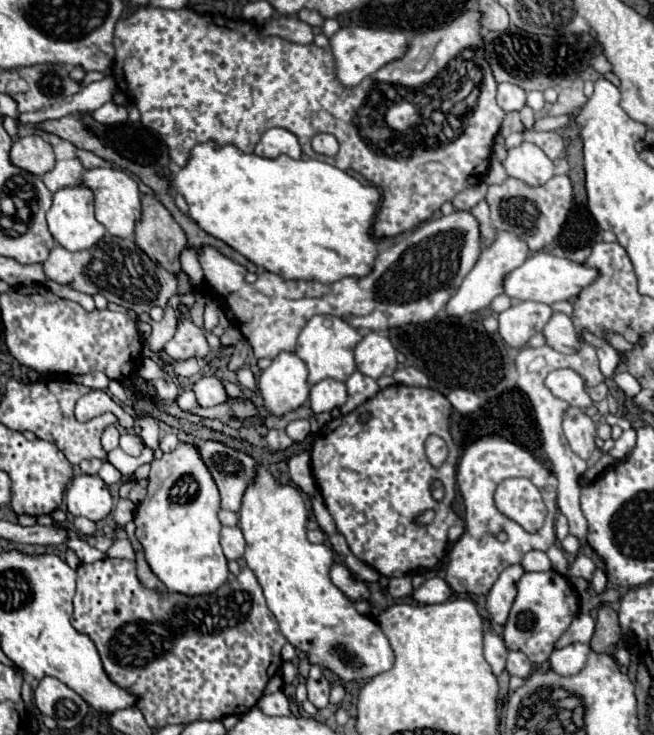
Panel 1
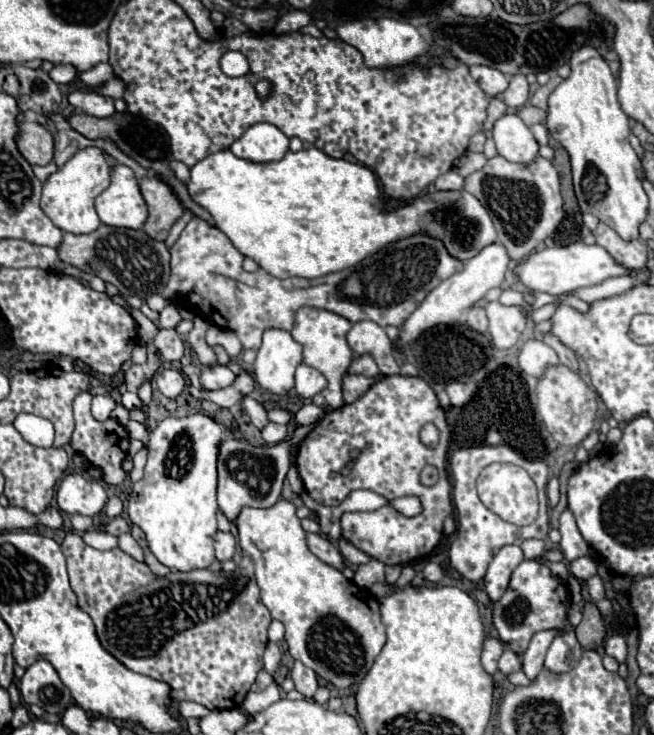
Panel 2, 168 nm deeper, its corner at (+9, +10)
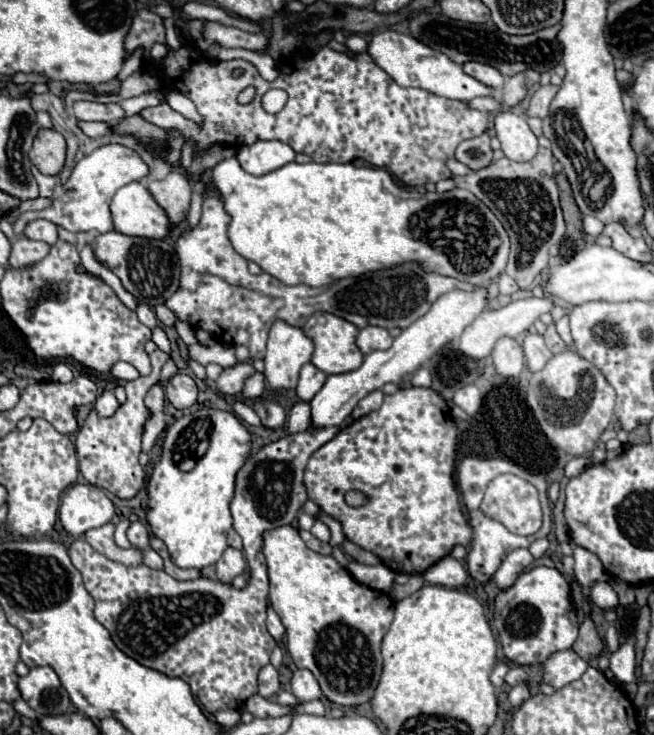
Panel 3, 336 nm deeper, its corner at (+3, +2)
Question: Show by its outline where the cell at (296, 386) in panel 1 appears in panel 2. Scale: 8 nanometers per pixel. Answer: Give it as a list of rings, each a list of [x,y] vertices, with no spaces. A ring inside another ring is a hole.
[[[267,330],[257,350],[255,382],[277,396],[285,396],[295,386],[295,368],[301,364],[301,344],[285,330]]]

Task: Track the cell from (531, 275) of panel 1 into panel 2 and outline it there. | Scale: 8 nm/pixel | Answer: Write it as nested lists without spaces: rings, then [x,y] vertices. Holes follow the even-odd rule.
[[[573,242],[569,246],[553,246],[553,248],[543,248],[537,250],[533,254],[529,254],[527,258],[523,258],[521,262],[517,262],[515,266],[515,276],[521,280],[521,284],[525,284],[529,290],[533,292],[547,292],[547,294],[565,294],[583,286],[593,286],[603,282],[605,278],[611,276],[625,276],[625,274],[633,274],[633,270],[621,268],[611,256],[609,252],[605,252],[605,248],[597,246],[597,244],[583,244],[583,242]]]

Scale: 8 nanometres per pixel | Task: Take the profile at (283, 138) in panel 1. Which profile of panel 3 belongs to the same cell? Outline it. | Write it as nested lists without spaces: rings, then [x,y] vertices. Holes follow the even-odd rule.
[[[259,140],[251,146],[243,146],[237,154],[241,168],[253,176],[263,176],[295,160],[291,146],[277,140]]]

